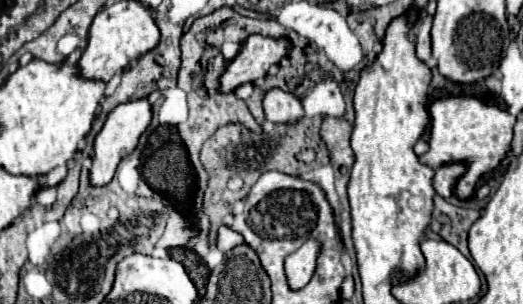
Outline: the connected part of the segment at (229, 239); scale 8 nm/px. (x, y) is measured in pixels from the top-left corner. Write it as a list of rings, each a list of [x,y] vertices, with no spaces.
[[[220,227],[220,229],[218,229],[216,247],[218,247],[222,253],[230,251],[232,247],[236,247],[236,245],[240,245],[240,243],[244,243],[244,239],[242,239],[240,233],[236,233],[236,231],[228,229],[228,227]]]

